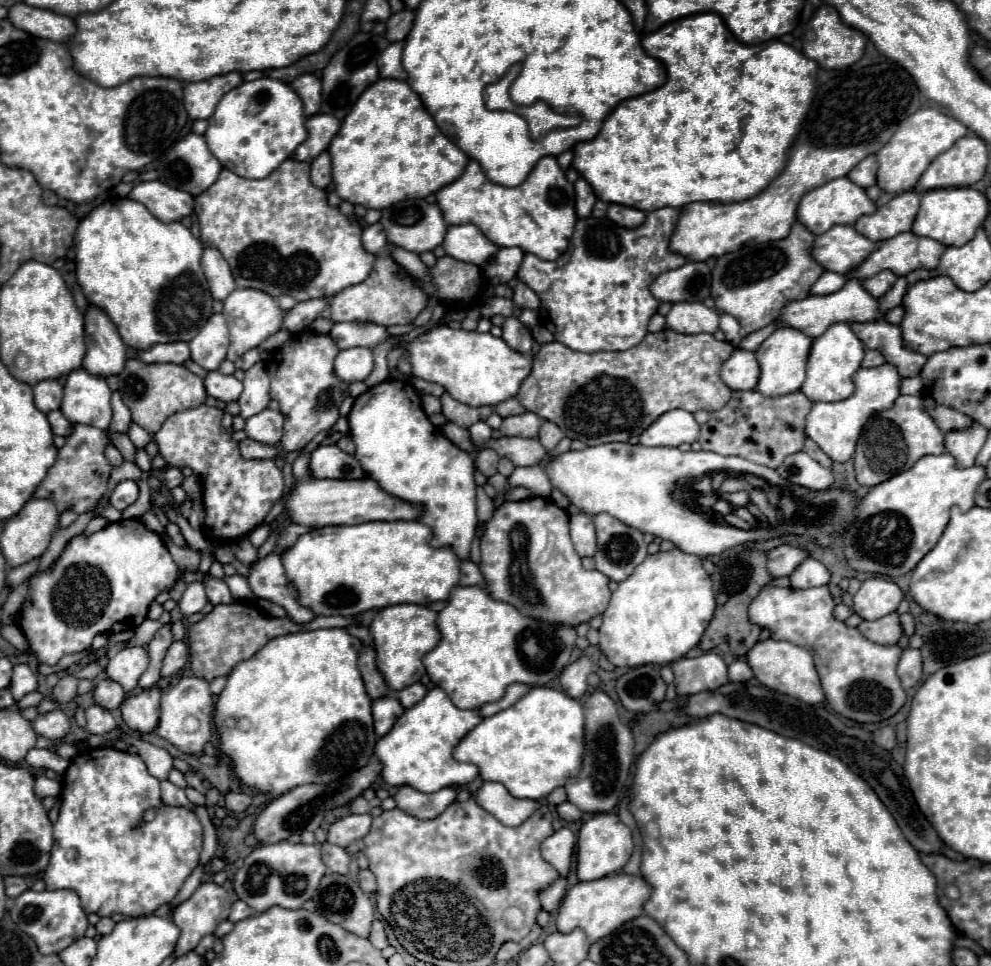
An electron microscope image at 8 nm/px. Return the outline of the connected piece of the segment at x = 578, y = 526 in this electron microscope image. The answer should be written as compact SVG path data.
M587 513L571 515L571 539L575 545L575 551L581 557L595 555L595 525L593 517Z

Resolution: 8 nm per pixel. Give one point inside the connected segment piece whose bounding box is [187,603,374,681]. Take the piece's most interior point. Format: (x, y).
(231, 633)

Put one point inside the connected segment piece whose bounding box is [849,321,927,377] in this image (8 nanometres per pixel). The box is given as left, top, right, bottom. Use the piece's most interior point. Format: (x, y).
(880, 335)

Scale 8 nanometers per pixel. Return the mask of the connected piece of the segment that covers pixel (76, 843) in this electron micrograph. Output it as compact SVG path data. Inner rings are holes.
M105 747L81 751L65 771L61 811L53 825L53 841L51 861L43 873L47 889L73 889L81 897L85 913L97 913L99 917L111 917L113 913L141 917L175 899L183 881L199 863L203 827L193 811L161 803L159 779L149 775L139 755ZM149 807L157 807L159 813L151 823L145 823L143 811Z

